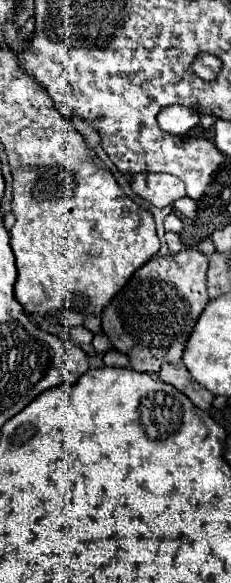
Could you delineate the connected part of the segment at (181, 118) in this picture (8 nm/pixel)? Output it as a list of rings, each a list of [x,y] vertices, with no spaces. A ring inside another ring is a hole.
[[[167,106],[157,116],[159,126],[169,134],[185,136],[191,128],[199,125],[199,113],[187,106]]]

